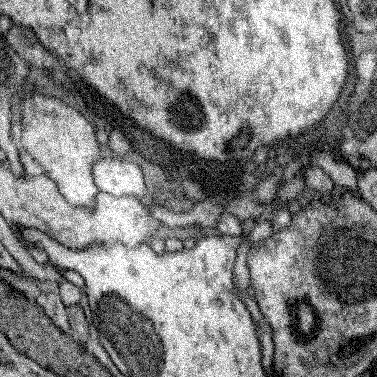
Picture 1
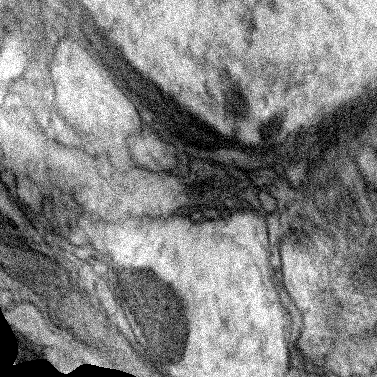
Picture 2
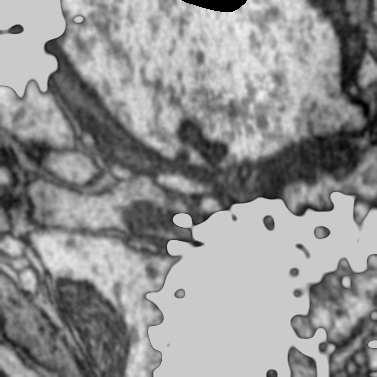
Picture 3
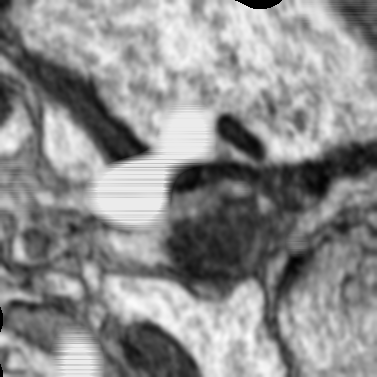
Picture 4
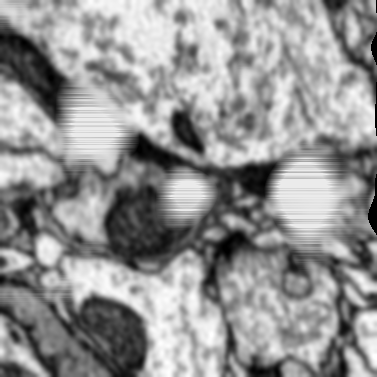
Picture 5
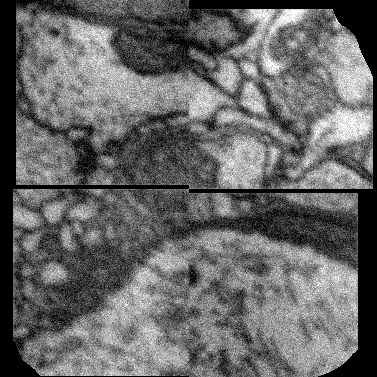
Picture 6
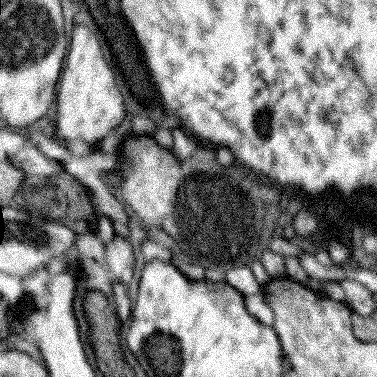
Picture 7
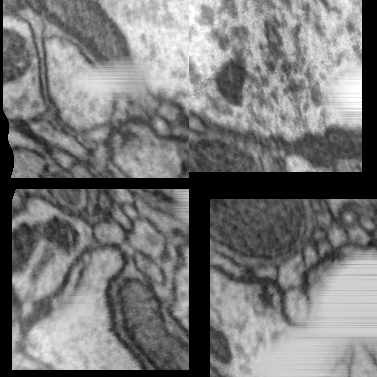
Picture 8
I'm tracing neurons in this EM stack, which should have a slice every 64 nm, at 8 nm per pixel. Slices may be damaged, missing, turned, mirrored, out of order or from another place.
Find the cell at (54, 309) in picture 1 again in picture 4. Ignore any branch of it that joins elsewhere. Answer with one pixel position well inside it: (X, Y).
(97, 312)

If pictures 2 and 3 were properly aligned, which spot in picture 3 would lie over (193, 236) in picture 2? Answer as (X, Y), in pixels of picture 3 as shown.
(127, 263)

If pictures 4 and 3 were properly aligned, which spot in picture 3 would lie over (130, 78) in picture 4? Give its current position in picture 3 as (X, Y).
(103, 37)

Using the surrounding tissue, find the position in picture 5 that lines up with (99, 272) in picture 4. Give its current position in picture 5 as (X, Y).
(51, 251)

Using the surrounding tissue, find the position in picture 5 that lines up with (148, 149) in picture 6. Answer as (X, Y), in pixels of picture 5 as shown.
(167, 247)

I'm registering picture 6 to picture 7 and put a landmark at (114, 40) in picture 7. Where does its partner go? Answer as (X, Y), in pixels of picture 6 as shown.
(342, 234)

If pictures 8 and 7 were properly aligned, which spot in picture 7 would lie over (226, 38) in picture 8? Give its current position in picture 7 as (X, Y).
(268, 81)

